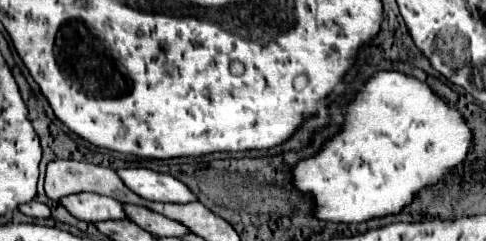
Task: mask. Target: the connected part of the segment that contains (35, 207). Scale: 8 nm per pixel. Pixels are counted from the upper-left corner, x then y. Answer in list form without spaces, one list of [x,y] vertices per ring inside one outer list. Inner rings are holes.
[[[31,200],[31,202],[27,202],[27,204],[21,204],[19,210],[21,210],[23,214],[27,214],[27,216],[33,216],[33,218],[49,218],[49,214],[51,214],[45,204],[35,202],[35,200]]]

